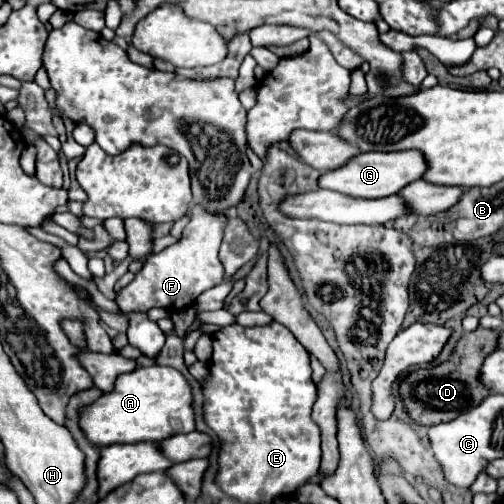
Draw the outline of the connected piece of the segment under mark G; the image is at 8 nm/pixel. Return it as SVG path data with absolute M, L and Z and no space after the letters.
M417 150L365 152L365 154L357 154L337 170L323 172L319 176L319 188L341 192L353 198L385 198L397 194L405 184L421 178L423 172L425 172L425 158Z

